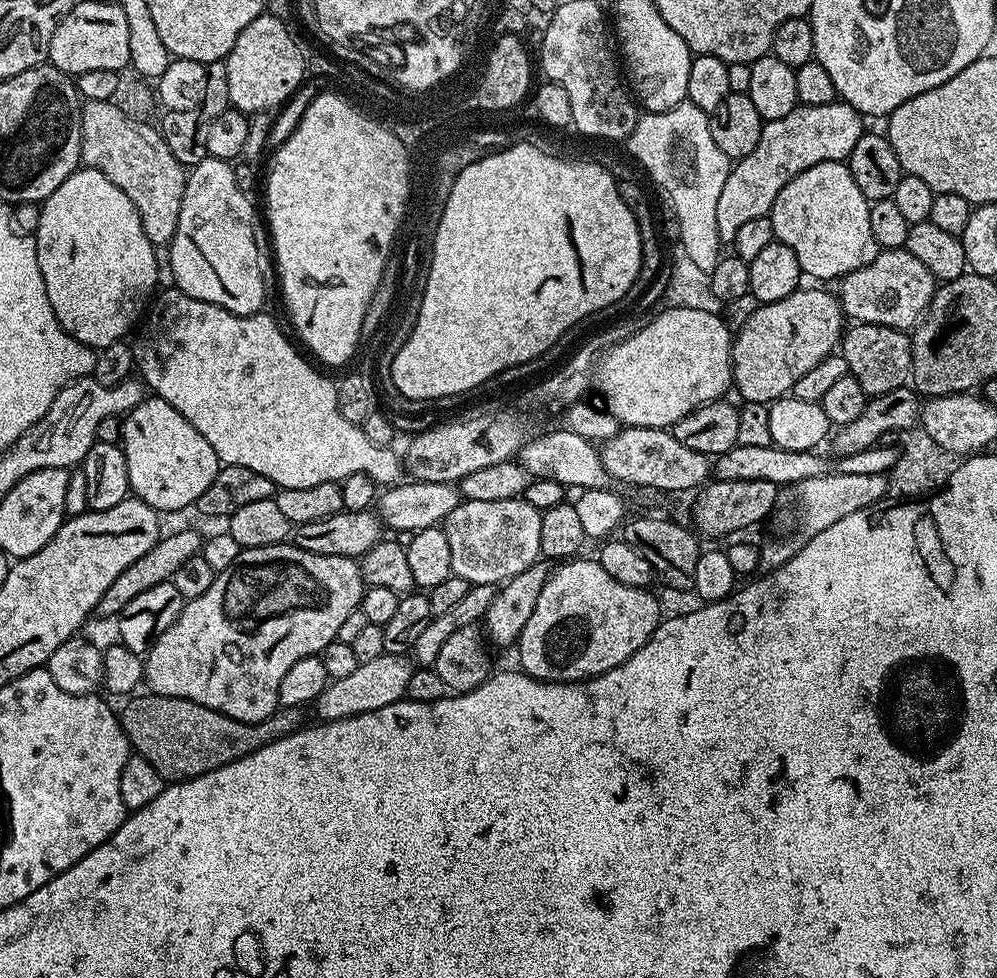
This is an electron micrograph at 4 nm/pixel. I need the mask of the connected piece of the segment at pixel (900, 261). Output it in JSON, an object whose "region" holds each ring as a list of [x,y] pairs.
{"region":[[[886,248],[880,251],[872,264],[862,266],[839,281],[838,299],[849,321],[861,324],[881,324],[901,330],[915,329],[928,310],[938,281],[903,248]]]}

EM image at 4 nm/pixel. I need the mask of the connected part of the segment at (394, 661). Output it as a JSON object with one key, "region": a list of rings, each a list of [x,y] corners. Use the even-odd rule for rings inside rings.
{"region":[[[385,654],[373,658],[370,662],[362,662],[358,670],[353,670],[347,678],[331,681],[322,690],[322,694],[316,697],[314,701],[315,719],[320,722],[345,720],[351,716],[366,714],[370,710],[378,710],[382,706],[390,706],[394,702],[403,700],[413,671],[413,665],[404,656]]]}

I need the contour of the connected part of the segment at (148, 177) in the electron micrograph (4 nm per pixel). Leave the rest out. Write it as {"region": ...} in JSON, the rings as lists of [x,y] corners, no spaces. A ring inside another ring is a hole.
{"region":[[[90,100],[81,107],[80,159],[83,167],[93,168],[106,174],[106,178],[110,178],[110,182],[114,182],[114,186],[118,186],[118,190],[122,190],[122,194],[126,194],[126,198],[134,202],[142,218],[142,226],[146,230],[146,238],[150,238],[152,244],[169,245],[178,230],[178,214],[182,214],[185,165],[176,161],[174,154],[170,154],[170,150],[162,142],[157,142],[155,139],[148,140],[147,134],[118,105],[119,103],[110,100],[106,102]]]}

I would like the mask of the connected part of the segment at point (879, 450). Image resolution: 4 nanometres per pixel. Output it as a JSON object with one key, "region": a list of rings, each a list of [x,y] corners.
{"region":[[[736,445],[715,459],[713,477],[720,481],[769,481],[777,486],[795,486],[806,478],[824,477],[830,473],[842,474],[886,474],[895,468],[899,460],[899,451],[891,446],[877,446],[859,451],[858,454],[836,456],[834,460],[824,460],[816,454],[800,451],[786,451],[772,445],[742,446]]]}

